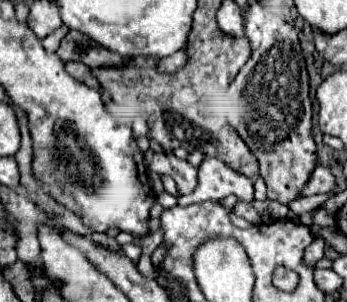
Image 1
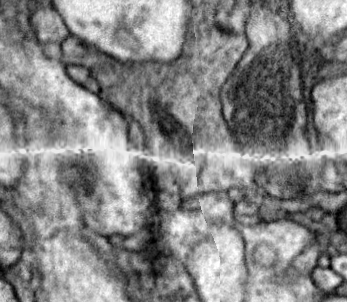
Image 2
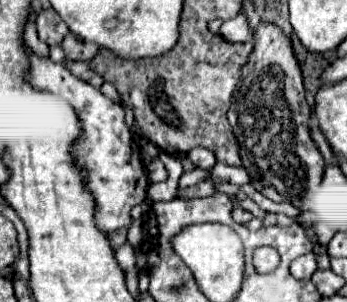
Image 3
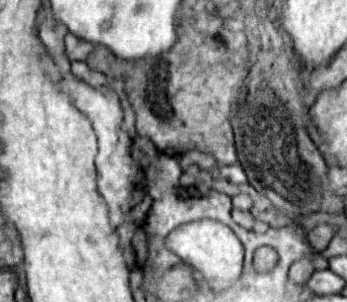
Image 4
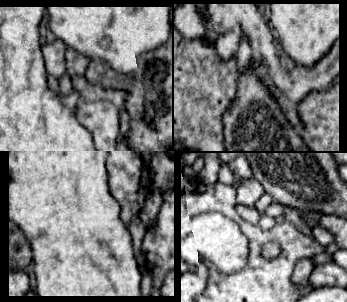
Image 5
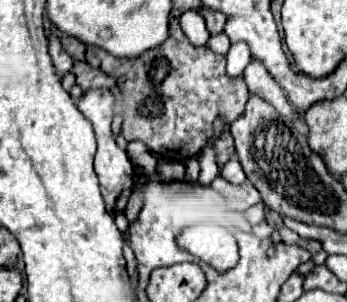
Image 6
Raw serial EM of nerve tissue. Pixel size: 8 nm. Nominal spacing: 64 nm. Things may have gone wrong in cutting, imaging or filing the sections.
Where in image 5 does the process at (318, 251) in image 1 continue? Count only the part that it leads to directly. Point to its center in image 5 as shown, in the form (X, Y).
(301, 278)

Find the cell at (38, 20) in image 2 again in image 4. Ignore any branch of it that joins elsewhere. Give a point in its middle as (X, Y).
(52, 32)

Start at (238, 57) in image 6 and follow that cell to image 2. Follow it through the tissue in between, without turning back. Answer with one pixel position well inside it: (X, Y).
(238, 19)

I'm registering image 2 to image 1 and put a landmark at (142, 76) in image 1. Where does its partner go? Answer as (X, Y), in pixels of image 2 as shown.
(141, 82)

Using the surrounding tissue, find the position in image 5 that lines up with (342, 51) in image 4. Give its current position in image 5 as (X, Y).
(331, 47)

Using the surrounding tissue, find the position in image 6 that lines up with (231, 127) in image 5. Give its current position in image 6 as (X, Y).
(242, 131)

